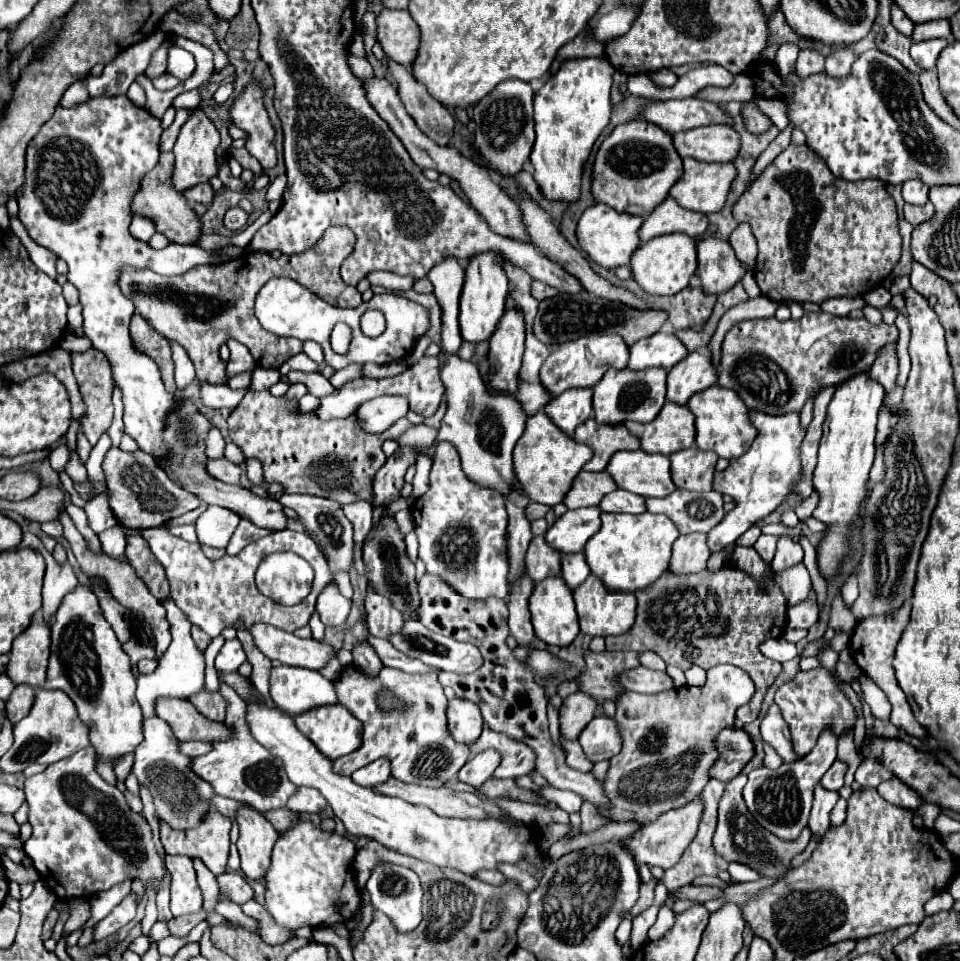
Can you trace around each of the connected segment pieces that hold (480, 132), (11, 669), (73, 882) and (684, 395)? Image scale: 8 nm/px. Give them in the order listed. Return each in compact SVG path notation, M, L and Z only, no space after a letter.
M505 80L501 82L489 98L483 98L479 106L473 110L475 128L475 150L481 156L483 164L501 176L517 176L533 148L535 132L533 132L533 90L527 82L521 80Z
M31 622L31 626L13 642L9 652L7 676L13 684L29 684L33 688L43 686L47 678L47 662L49 662L49 624L47 622Z
M91 746L27 778L25 794L29 804L27 822L33 834L23 844L23 850L57 898L91 898L123 880L135 878L141 878L143 886L151 882L159 892L167 870L155 848L151 826L143 814L127 806L121 790L115 790L97 774Z
M691 352L677 362L667 376L667 400L675 404L687 404L689 398L717 382L717 370L711 354Z

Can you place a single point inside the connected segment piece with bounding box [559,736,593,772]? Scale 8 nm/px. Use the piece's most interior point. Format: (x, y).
(576, 758)

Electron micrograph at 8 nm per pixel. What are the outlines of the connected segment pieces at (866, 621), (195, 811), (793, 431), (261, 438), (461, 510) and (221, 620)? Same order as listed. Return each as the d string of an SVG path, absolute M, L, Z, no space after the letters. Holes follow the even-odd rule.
M905 600L901 604L899 610L893 610L891 614L881 614L881 616L869 616L869 618L863 618L857 622L855 630L853 630L853 636L851 636L851 642L849 642L849 654L853 656L853 660L857 662L857 666L871 676L871 680L887 694L891 706L893 706L893 712L891 712L891 724L895 724L897 728L905 730L907 734L915 736L915 738L927 738L927 730L923 730L919 726L919 722L915 720L913 712L911 712L911 706L903 694L903 690L899 688L897 684L897 678L895 678L895 670L891 666L893 662L893 654L895 654L895 644L899 642L901 638L901 632L903 632L903 626L907 626L909 622L909 612L911 612L911 600Z
M143 718L143 742L135 748L135 764L133 772L141 784L149 786L155 798L157 816L163 818L169 826L187 828L195 826L199 818L203 818L205 810L211 810L209 800L213 796L211 786L201 778L195 778L191 770L187 770L189 758L179 754L179 740L171 734L171 728L161 718Z
M751 410L751 422L759 430L759 436L755 438L751 448L743 456L733 458L727 470L715 472L713 490L729 494L737 502L737 506L725 514L723 522L719 522L715 530L707 532L707 546L711 552L721 552L729 544L735 544L735 540L747 528L751 528L755 522L763 520L769 512L773 512L783 502L783 498L793 492L793 486L801 476L799 442L803 440L805 430L799 426L799 414L769 416L755 414L755 410Z
M247 392L239 406L229 416L229 436L241 448L245 460L257 458L263 464L265 482L277 482L283 486L285 494L307 494L307 490L317 490L319 496L327 496L337 500L339 504L349 504L357 500L373 500L373 478L377 470L385 462L385 454L381 444L387 439L399 436L403 430L411 428L413 424L407 418L397 420L389 430L381 434L363 434L359 426L355 426L355 416L347 416L341 420L319 422L313 414L295 414L297 400L275 398L269 392Z
M447 442L437 446L431 468L431 486L415 500L413 516L419 558L425 562L429 574L439 576L465 598L509 596L505 496L467 478L461 470L455 446Z
M161 526L141 530L141 536L147 540L149 548L157 556L157 560L163 564L167 578L169 578L169 584L171 584L171 598L175 600L175 604L191 618L191 622L195 626L203 628L213 638L219 636L223 628L229 628L229 626L237 628L241 624L245 630L249 630L253 624L259 624L259 622L277 626L277 628L287 630L287 632L295 632L297 628L303 628L303 626L309 624L309 618L315 612L315 600L317 600L319 592L333 580L329 564L323 558L323 554L319 554L317 544L309 538L309 534L299 534L299 532L293 532L293 530L267 534L265 538L245 546L241 550L241 554L225 556L217 562L211 562L203 554L199 542L189 544L189 542L173 536L169 530L165 530ZM283 550L299 554L315 570L311 594L295 606L283 606L283 604L277 604L271 598L259 594L259 590L255 586L255 578L253 578L259 562L267 554L283 552Z

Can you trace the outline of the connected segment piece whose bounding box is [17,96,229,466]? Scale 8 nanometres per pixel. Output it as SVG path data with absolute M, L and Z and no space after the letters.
M99 96L99 98L89 98L87 102L71 108L57 106L51 120L43 124L43 128L27 146L25 182L17 190L17 202L19 202L19 220L27 228L29 236L37 244L55 252L69 266L67 278L77 286L83 306L85 336L91 340L95 348L99 348L109 356L113 380L123 392L125 434L129 434L143 452L151 454L159 466L165 466L165 460L169 458L171 452L167 440L163 438L163 430L167 426L169 414L175 412L177 404L175 404L175 396L165 390L157 364L151 358L145 358L145 354L139 354L135 348L131 348L129 320L133 314L133 304L121 294L117 286L119 268L125 264L142 266L160 275L177 276L189 272L195 266L221 264L227 262L229 258L225 258L223 254L215 254L215 250L203 250L199 246L181 246L181 244L171 244L165 250L153 250L151 246L147 246L147 242L135 240L129 234L129 224L133 218L129 204L135 194L135 188L139 186L141 176L145 176L159 158L161 132L163 132L161 120L151 116L145 108L135 106L127 96L113 96L113 98Z

